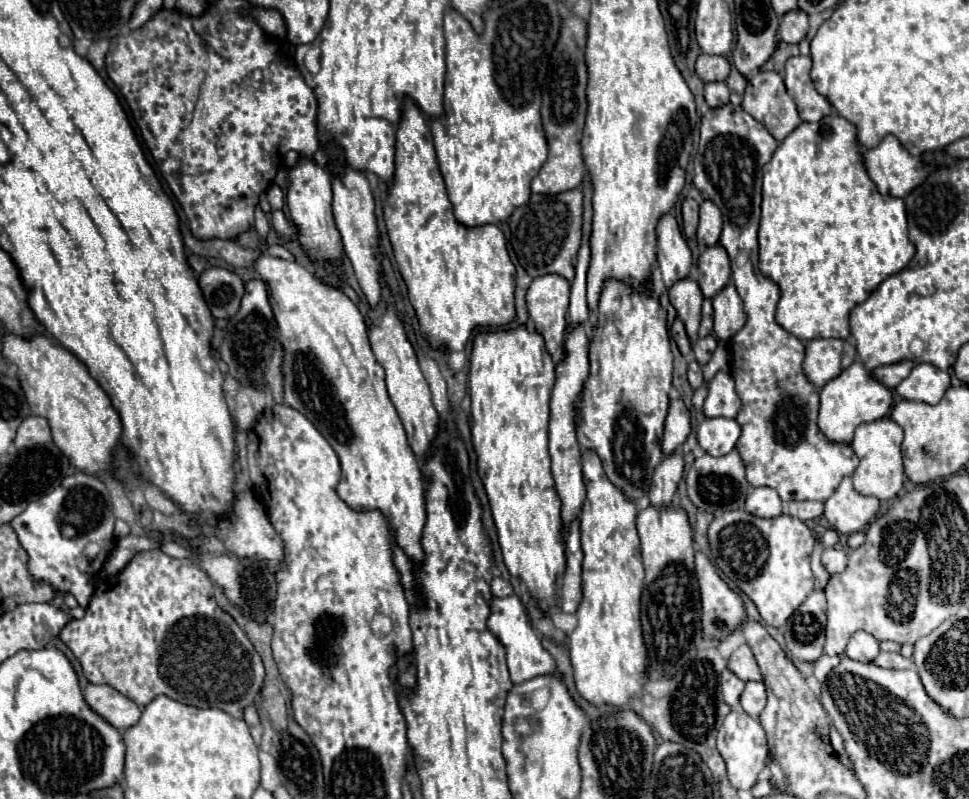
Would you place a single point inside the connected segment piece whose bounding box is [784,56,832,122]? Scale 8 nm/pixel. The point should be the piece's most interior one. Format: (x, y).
(812, 107)

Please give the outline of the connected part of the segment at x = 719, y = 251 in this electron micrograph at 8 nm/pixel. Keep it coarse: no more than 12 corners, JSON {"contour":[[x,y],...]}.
{"contour":[[720,244],[698,258],[700,290],[718,294],[730,280],[730,258]]}

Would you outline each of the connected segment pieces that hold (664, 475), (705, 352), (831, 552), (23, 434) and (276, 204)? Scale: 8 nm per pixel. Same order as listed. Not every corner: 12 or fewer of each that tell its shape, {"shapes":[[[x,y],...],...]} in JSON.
{"shapes":[[[680,452],[662,458],[650,486],[652,504],[670,504],[684,474]],[[714,336],[694,344],[698,364],[706,364],[716,350]],[[826,548],[822,564],[830,574],[846,570],[846,552]],[[28,416],[16,434],[18,448],[52,440],[48,420]],[[276,184],[270,188],[270,206],[284,206],[284,192]]]}

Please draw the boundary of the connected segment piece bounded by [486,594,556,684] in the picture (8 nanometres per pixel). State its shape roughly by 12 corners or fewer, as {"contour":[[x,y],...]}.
{"contour":[[516,594],[492,596],[488,630],[512,682],[556,674]]}

